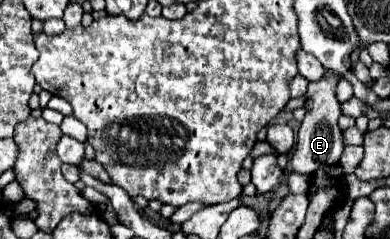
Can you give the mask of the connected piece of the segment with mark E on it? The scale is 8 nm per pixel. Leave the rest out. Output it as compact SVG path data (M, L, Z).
M326 70L320 80L308 82L308 90L304 94L306 116L304 116L300 132L298 132L298 146L294 148L294 154L290 158L292 172L296 172L296 174L312 174L318 168L336 166L342 156L344 142L342 142L342 130L338 126L338 118L342 112L340 112L340 102L336 98L338 80L340 80L340 72Z

